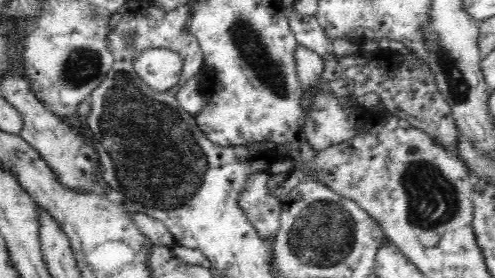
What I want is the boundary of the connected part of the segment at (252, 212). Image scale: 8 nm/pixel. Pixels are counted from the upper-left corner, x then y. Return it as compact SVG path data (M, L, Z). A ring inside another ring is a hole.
M256 172L249 176L246 188L238 198L238 205L263 239L274 237L279 232L283 206L282 200L276 195L270 195L268 178L268 172Z

